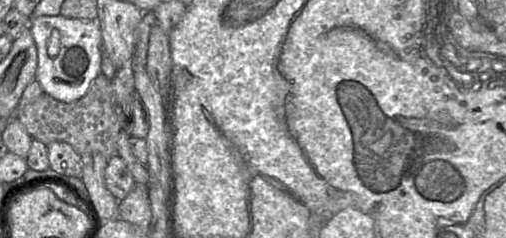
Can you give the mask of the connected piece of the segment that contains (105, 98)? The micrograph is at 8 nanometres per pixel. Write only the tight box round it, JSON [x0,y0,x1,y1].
[16,73,122,160]

